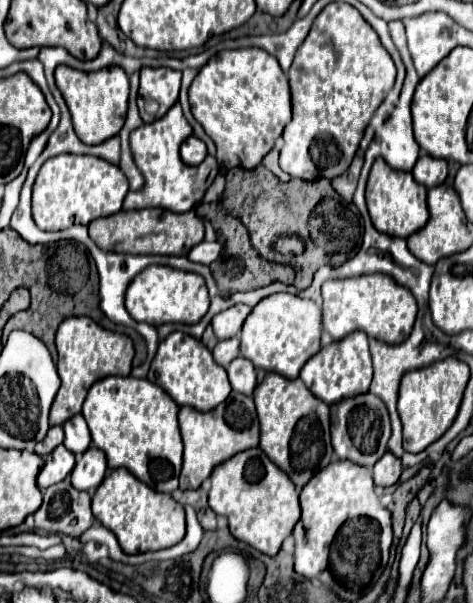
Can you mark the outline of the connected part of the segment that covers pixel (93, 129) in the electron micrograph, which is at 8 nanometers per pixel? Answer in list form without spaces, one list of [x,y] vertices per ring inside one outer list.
[[[60,65],[54,73],[54,79],[70,109],[74,131],[82,143],[98,145],[100,141],[118,135],[128,111],[128,75],[120,67],[106,67],[94,73],[84,73]]]

